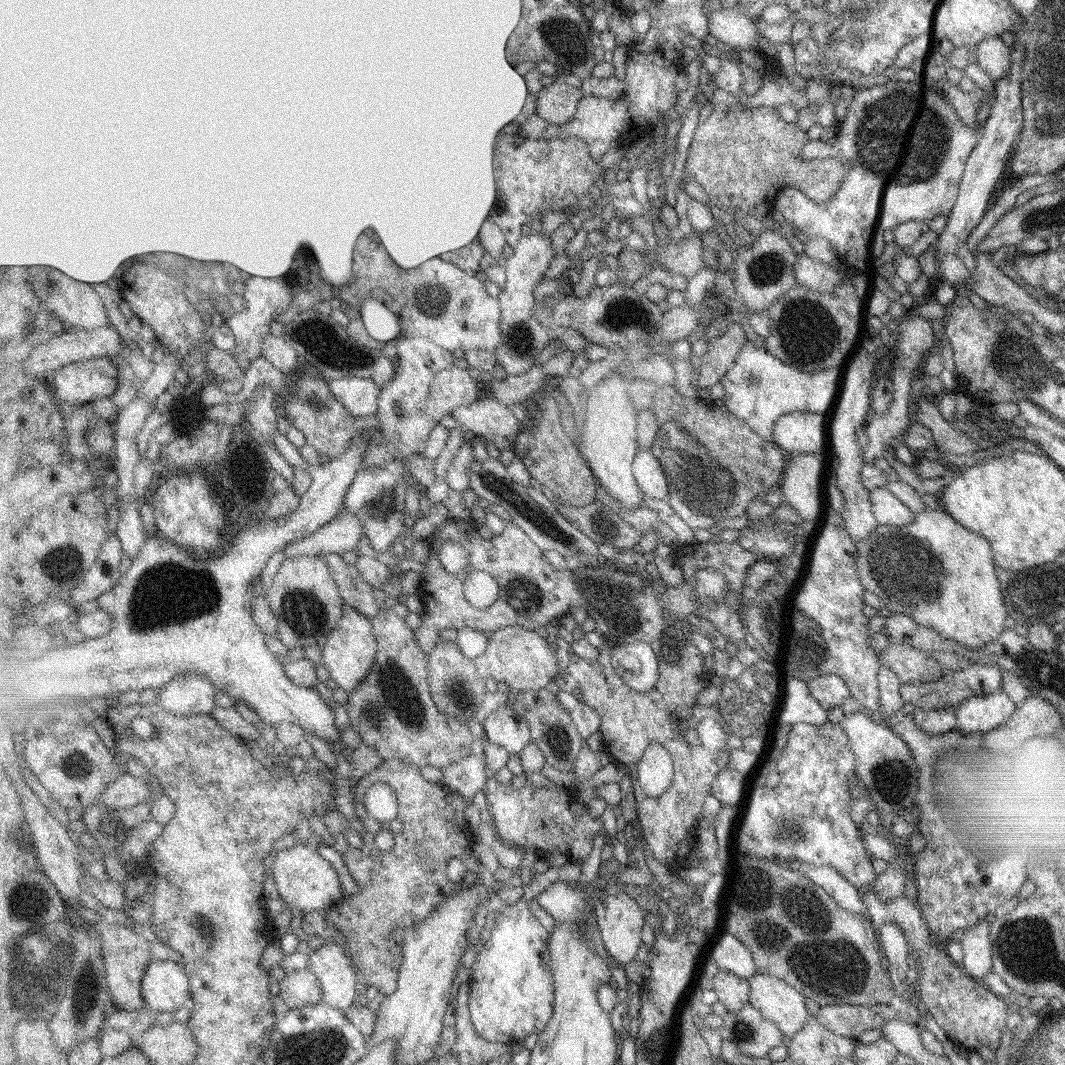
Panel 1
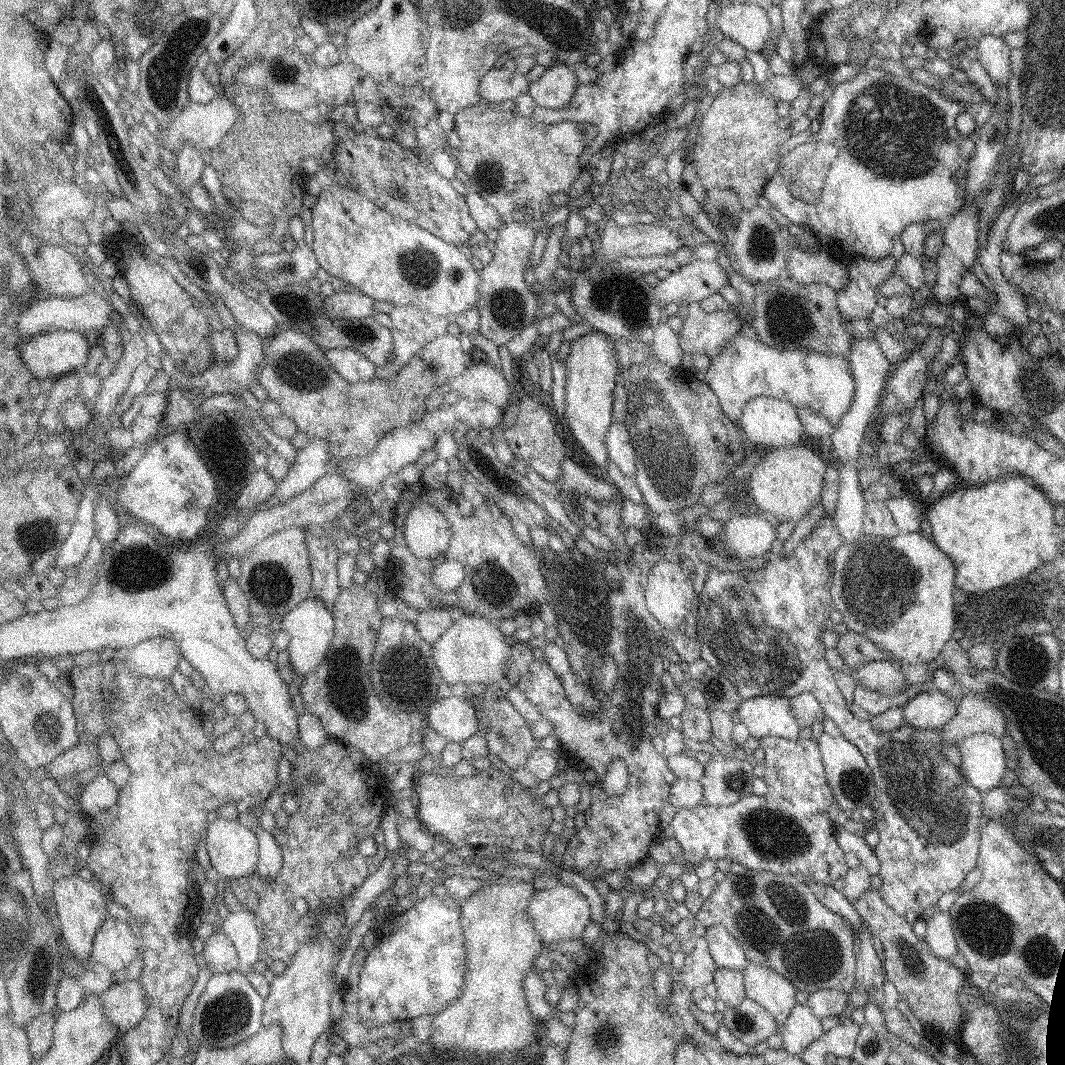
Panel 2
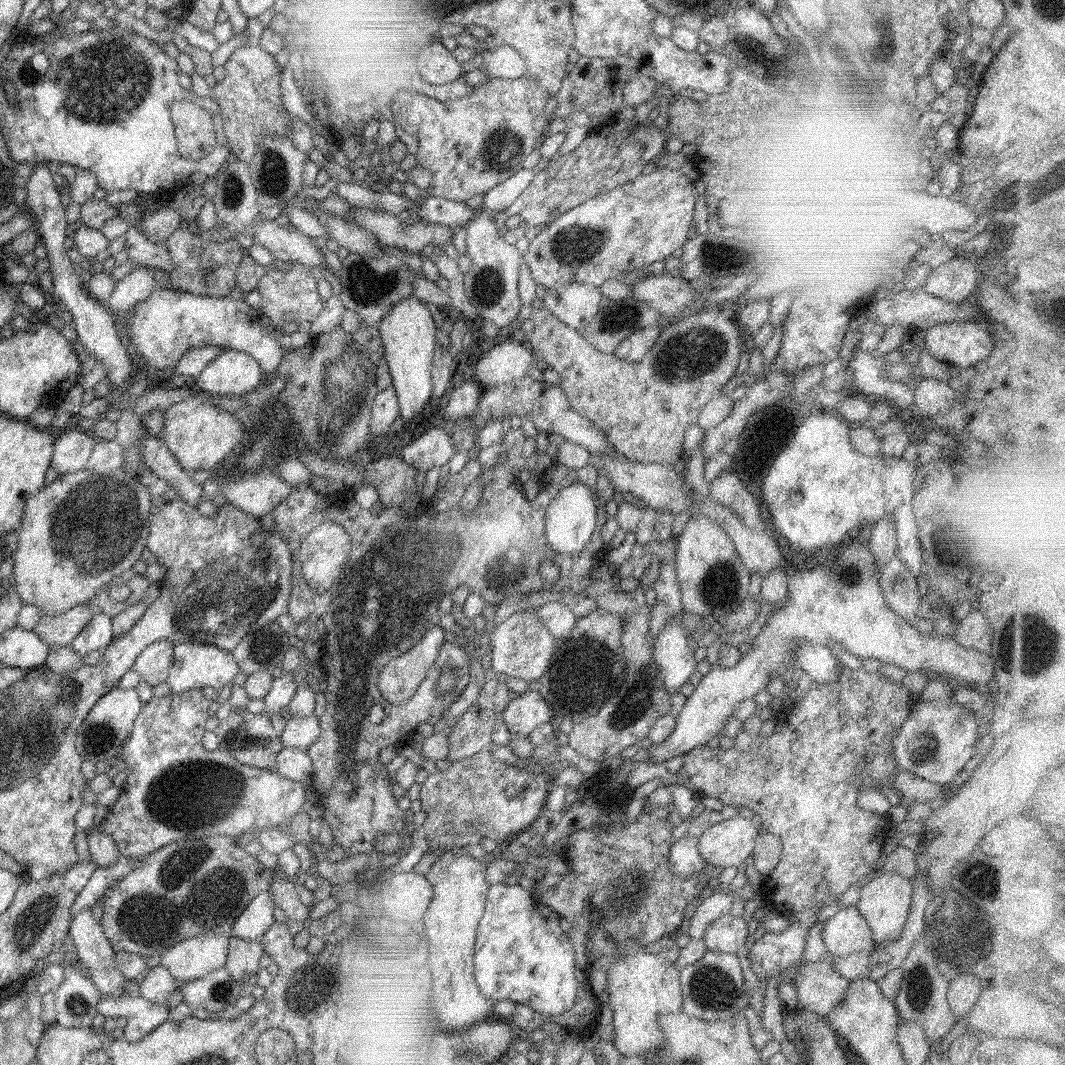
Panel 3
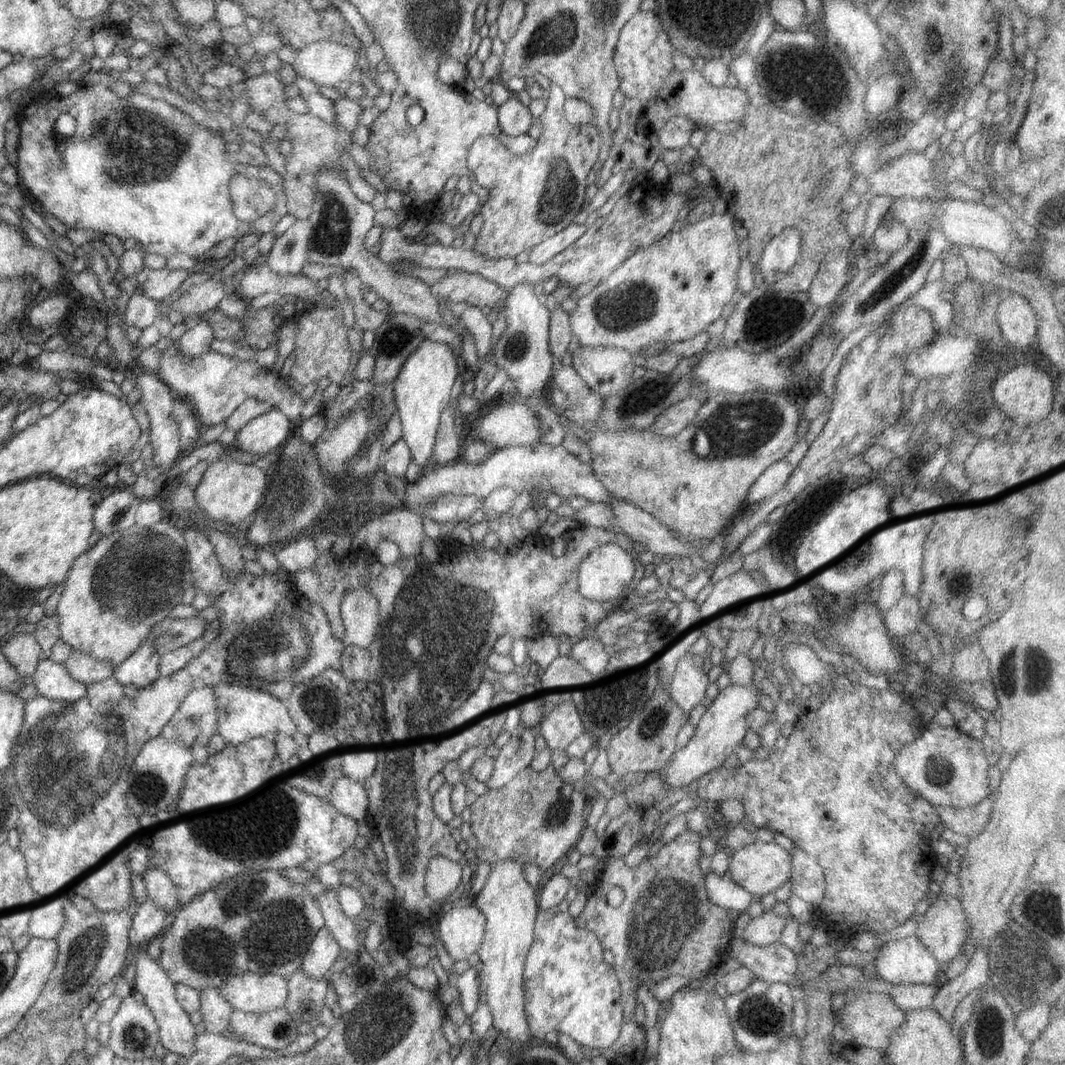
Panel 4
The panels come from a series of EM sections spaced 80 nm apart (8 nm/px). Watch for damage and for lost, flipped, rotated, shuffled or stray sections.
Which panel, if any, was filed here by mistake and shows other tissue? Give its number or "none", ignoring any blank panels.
none

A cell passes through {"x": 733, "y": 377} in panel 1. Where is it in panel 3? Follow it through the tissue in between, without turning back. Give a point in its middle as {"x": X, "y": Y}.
{"x": 171, "y": 321}

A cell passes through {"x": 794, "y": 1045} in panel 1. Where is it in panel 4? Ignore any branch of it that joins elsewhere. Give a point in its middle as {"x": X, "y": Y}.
{"x": 214, "y": 1010}

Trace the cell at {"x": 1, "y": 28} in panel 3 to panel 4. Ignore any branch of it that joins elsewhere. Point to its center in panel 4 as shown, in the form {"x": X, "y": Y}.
{"x": 16, "y": 77}

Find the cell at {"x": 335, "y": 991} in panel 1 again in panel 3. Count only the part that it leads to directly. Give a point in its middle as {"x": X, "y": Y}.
{"x": 713, "y": 907}

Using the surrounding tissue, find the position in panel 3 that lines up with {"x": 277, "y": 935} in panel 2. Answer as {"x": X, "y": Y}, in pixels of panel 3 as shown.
{"x": 667, "y": 916}

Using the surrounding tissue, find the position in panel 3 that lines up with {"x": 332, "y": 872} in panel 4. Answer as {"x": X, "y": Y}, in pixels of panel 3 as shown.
{"x": 267, "y": 837}

